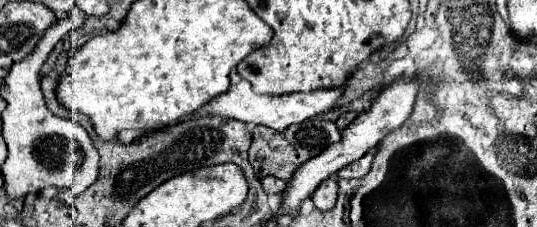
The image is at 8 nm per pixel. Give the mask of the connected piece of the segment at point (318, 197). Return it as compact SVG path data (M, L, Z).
M327 178L319 184L319 188L313 192L311 196L313 204L319 208L319 210L331 210L337 202L337 182L333 178Z

